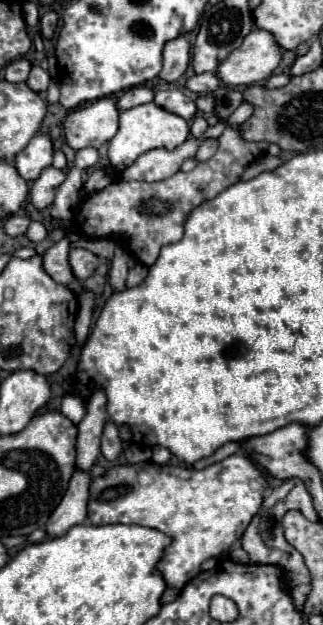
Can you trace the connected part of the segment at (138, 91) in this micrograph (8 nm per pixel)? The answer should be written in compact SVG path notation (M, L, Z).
M138 86L138 88L126 90L116 104L118 104L118 110L124 112L128 108L134 108L134 106L140 106L140 104L146 104L146 102L152 102L152 98L154 98L154 90L152 88Z

